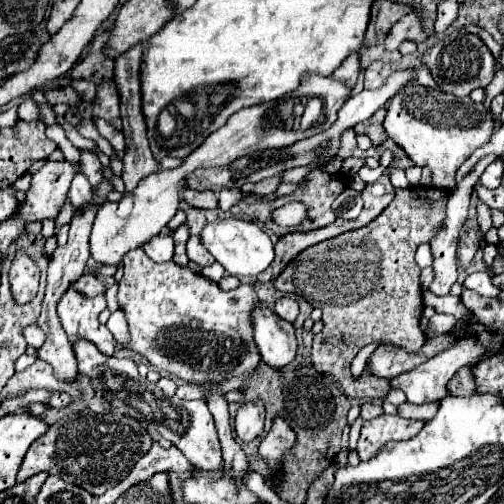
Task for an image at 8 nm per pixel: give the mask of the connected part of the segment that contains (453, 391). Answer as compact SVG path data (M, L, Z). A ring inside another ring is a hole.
M463 367L457 375L453 375L453 379L447 385L449 395L473 395L475 391L475 379L471 373L471 367Z

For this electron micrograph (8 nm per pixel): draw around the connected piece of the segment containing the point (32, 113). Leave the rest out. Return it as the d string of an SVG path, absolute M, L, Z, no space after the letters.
M25 99L19 107L17 107L17 117L21 121L33 121L39 117L39 109L37 109L37 103L33 99Z

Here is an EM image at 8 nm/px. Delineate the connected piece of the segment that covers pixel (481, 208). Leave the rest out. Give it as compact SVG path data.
M477 201L477 221L479 221L479 231L485 235L493 223L491 223L491 207L487 203Z

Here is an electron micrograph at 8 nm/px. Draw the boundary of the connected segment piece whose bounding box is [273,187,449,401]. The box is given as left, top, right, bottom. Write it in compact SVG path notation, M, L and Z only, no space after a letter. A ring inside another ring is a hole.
M434 187L397 189L395 199L369 225L301 251L273 281L279 291L295 293L323 311L325 327L313 341L313 367L319 373L333 375L351 399L385 399L391 391L389 383L369 373L359 379L351 377L349 365L361 347L379 341L415 353L425 343L425 333L419 329L423 289L419 285L421 269L415 263L415 251L439 231L447 199L447 191Z

